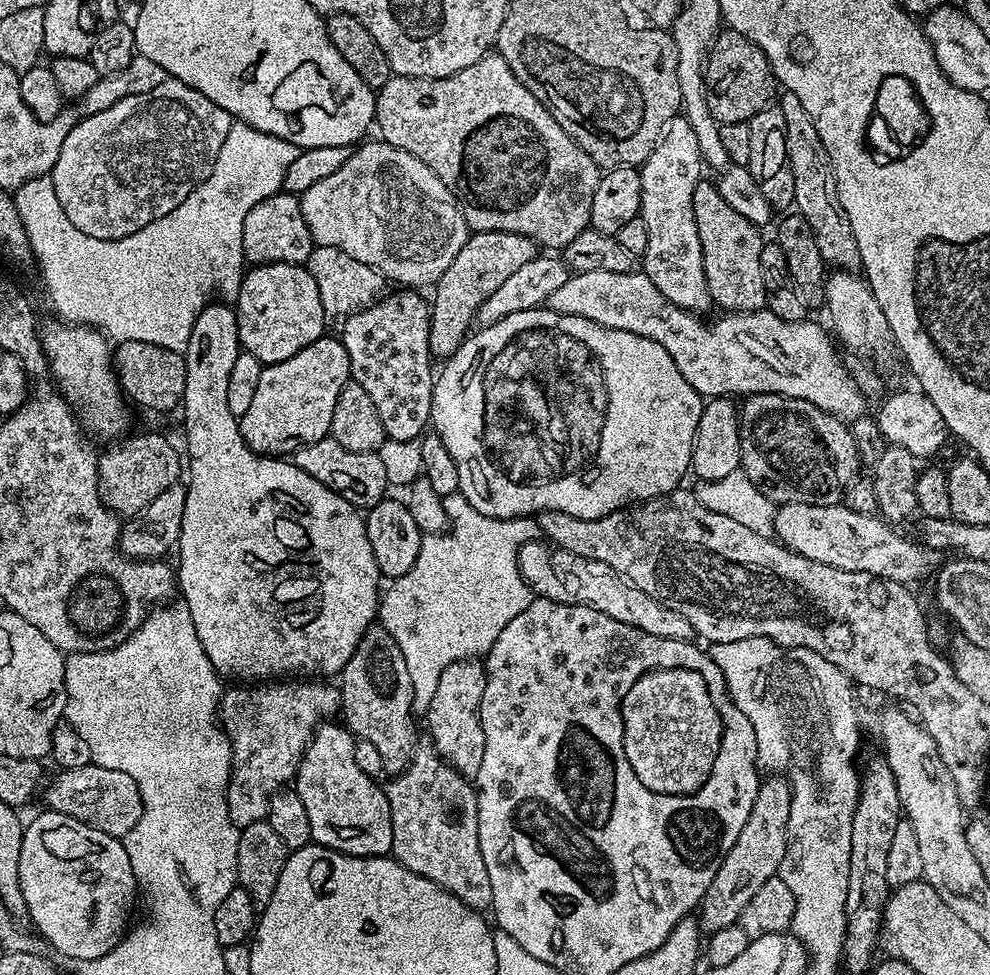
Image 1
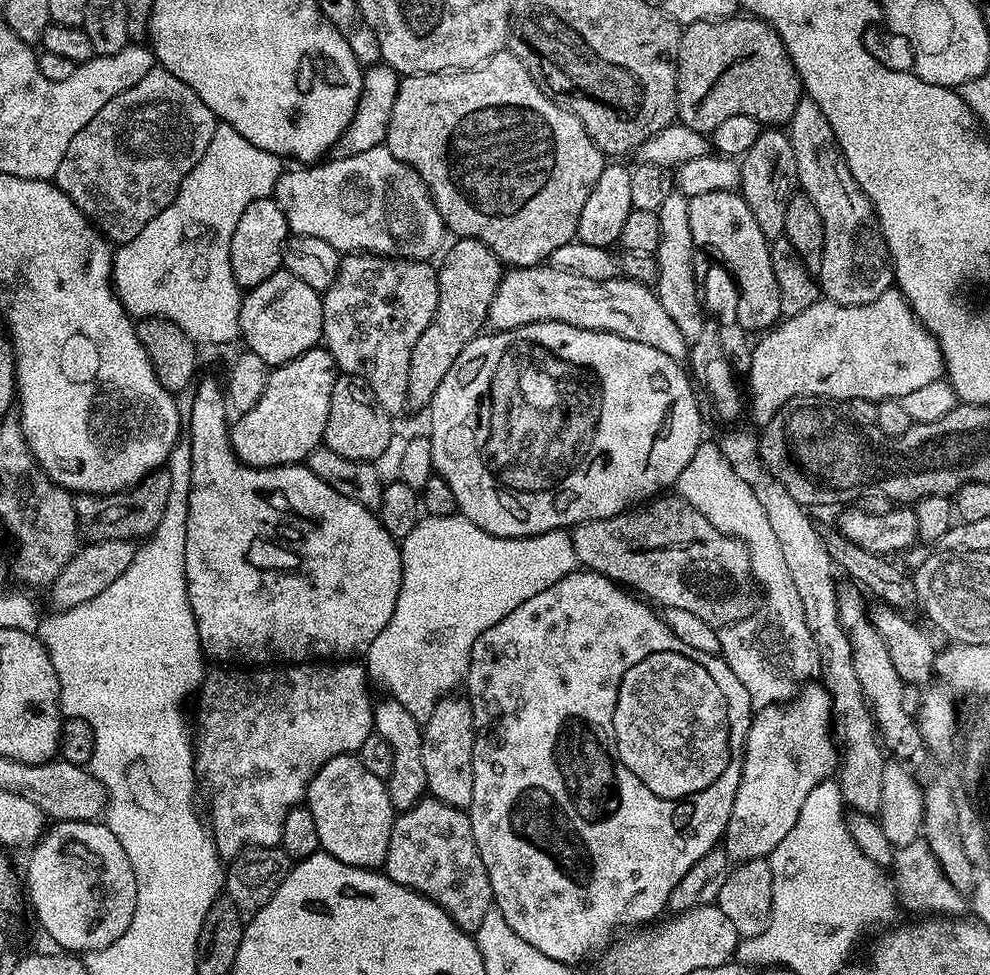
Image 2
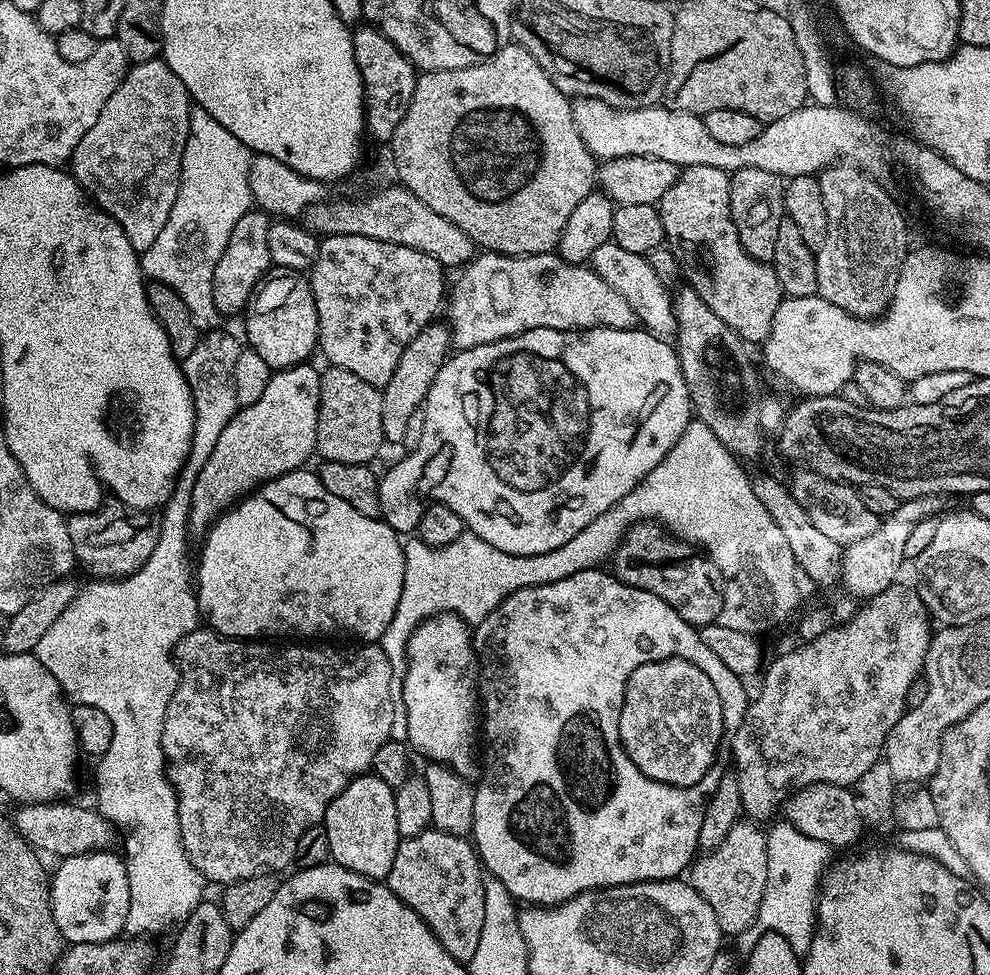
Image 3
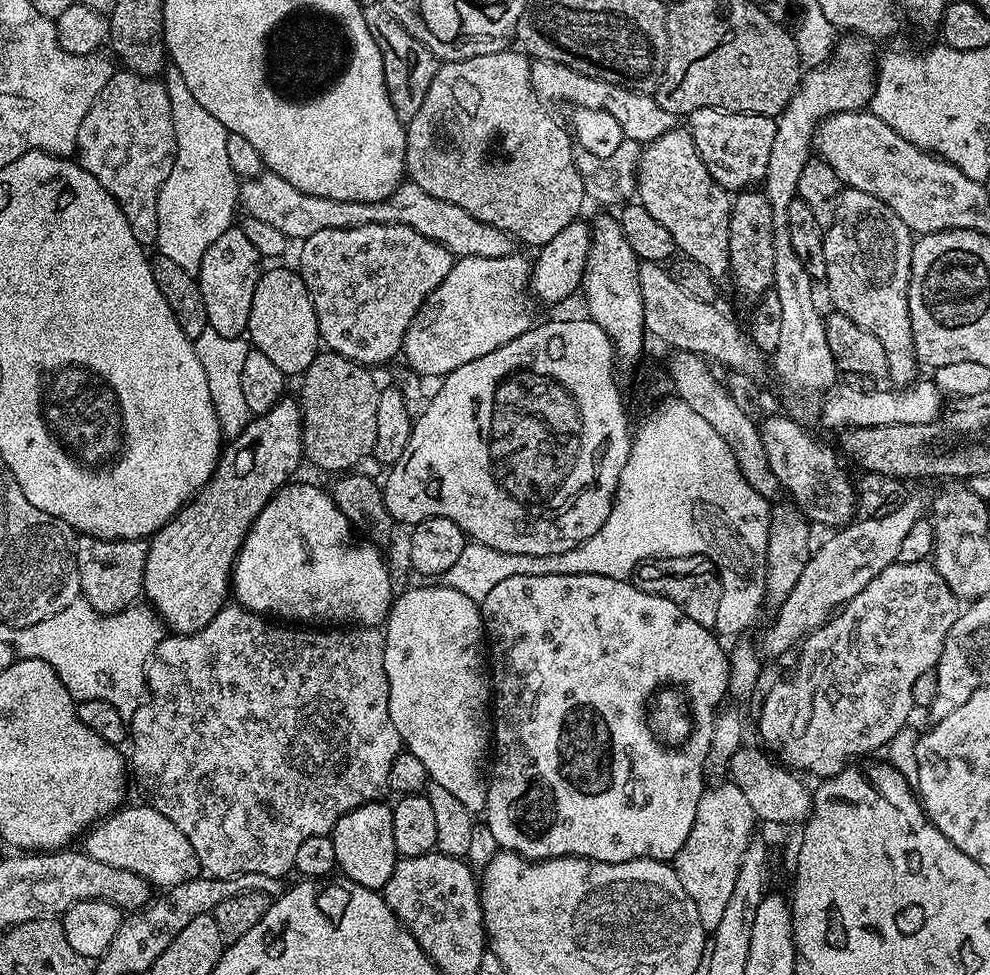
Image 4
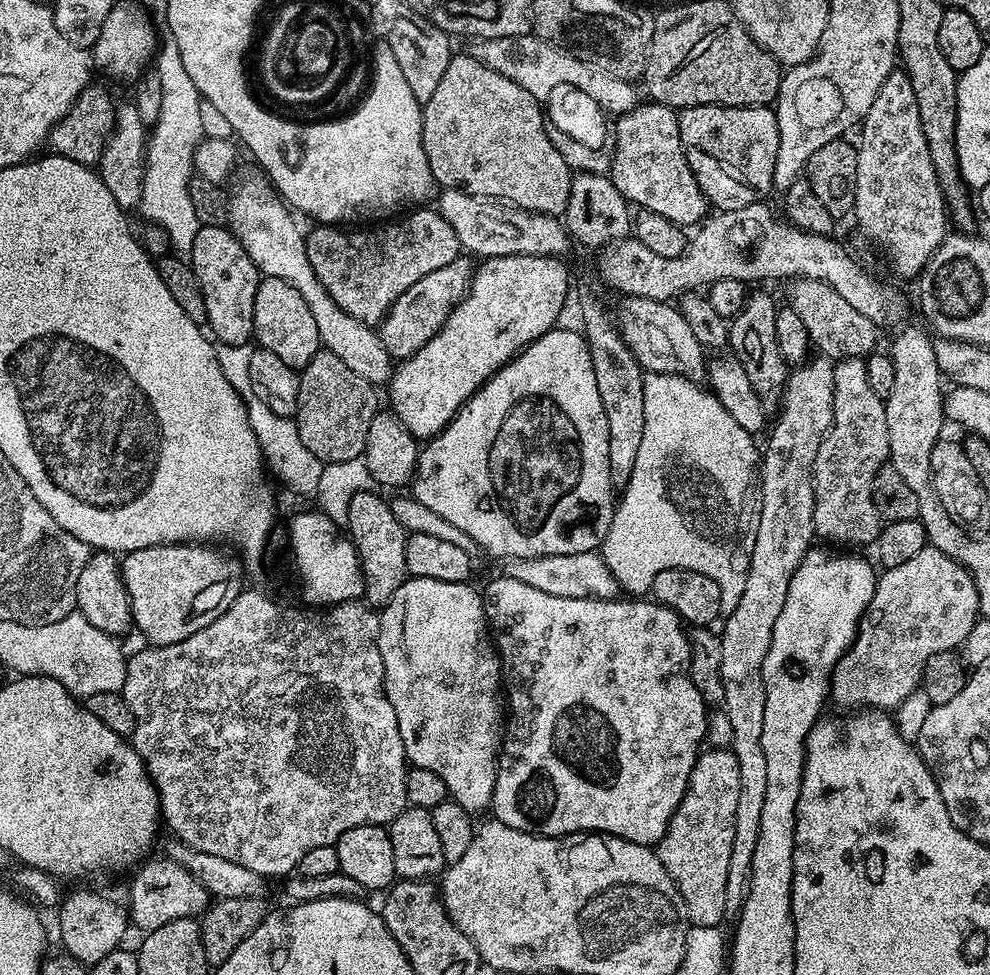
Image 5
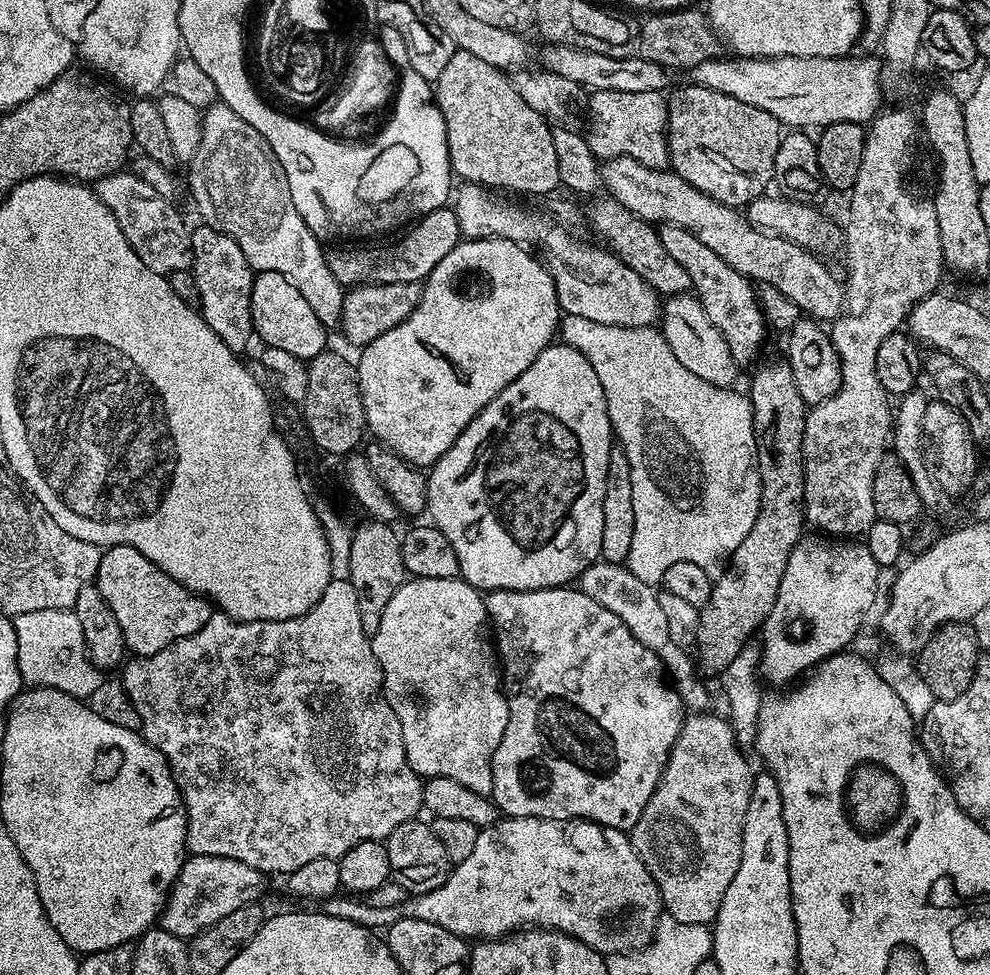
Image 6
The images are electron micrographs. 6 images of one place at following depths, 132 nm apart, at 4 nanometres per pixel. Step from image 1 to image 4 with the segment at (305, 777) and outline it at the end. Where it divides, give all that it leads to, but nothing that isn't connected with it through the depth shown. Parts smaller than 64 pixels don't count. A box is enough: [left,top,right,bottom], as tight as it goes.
[330,802,398,890]

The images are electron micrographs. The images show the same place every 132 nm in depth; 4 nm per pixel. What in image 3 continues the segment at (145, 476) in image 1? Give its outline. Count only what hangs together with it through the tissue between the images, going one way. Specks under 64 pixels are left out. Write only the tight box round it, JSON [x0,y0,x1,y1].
[67,510,161,580]

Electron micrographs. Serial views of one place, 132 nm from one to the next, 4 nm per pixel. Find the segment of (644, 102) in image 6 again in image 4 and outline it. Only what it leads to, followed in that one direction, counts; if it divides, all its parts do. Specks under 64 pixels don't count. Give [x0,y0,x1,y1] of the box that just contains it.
[635,127,732,282]

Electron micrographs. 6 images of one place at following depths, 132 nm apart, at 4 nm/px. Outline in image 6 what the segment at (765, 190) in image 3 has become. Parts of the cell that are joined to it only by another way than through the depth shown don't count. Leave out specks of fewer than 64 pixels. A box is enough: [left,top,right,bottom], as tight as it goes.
[694,359,806,674]

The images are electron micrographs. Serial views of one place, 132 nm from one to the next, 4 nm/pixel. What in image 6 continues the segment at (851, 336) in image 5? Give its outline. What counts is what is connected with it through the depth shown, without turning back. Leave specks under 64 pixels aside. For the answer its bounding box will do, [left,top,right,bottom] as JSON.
[600,156,844,322]

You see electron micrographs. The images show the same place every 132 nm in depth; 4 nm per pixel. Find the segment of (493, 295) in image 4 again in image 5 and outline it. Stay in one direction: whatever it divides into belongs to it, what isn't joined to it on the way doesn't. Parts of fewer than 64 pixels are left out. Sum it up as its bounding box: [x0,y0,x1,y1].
[378,254,473,361]

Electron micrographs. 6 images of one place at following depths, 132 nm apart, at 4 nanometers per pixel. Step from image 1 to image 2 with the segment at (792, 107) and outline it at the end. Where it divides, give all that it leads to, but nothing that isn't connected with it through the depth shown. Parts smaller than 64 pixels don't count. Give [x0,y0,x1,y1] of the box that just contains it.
[786,98,894,304]

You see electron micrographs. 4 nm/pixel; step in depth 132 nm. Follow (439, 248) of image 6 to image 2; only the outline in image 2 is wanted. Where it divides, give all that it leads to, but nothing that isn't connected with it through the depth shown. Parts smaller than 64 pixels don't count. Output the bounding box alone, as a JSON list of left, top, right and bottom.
[322,252,440,417]

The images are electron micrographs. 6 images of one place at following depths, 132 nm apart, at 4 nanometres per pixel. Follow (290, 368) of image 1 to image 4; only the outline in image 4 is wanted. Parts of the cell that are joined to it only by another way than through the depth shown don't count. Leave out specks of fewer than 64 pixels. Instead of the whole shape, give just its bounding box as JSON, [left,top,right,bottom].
[142,398,304,633]

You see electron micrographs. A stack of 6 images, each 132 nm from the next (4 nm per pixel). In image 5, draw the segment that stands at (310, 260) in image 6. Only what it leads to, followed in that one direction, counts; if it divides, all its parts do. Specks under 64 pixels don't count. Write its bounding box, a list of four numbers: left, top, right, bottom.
[227,179,394,386]

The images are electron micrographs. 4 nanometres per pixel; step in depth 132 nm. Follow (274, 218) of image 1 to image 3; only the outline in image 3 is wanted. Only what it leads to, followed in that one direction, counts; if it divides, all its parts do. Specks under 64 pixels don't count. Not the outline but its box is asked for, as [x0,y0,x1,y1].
[214,210,273,313]

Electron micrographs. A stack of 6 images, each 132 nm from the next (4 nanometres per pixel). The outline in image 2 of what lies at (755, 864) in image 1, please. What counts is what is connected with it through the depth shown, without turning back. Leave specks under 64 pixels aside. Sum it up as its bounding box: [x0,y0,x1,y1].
[723,687,838,862]

